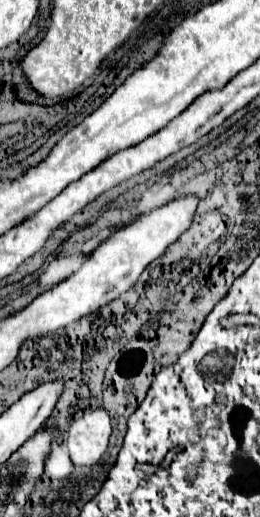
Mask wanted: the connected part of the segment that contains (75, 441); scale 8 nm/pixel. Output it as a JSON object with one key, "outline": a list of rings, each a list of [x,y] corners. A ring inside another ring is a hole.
{"outline":[[[106,410],[86,412],[80,420],[70,426],[68,450],[74,466],[94,466],[100,462],[108,448],[110,438],[110,416]]]}

